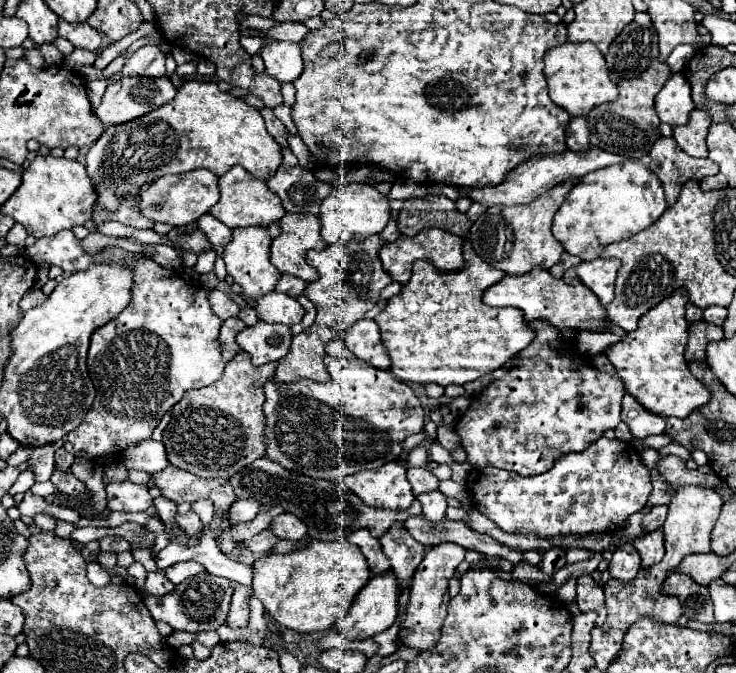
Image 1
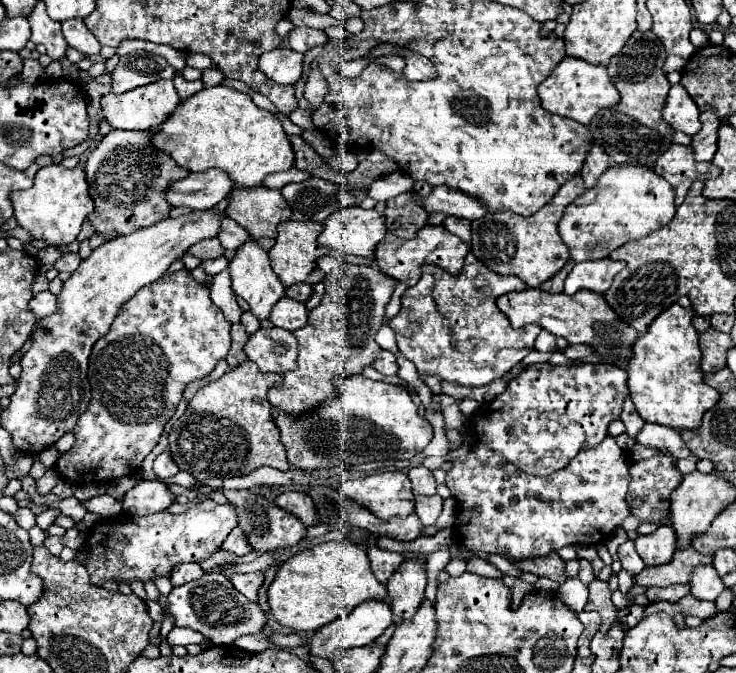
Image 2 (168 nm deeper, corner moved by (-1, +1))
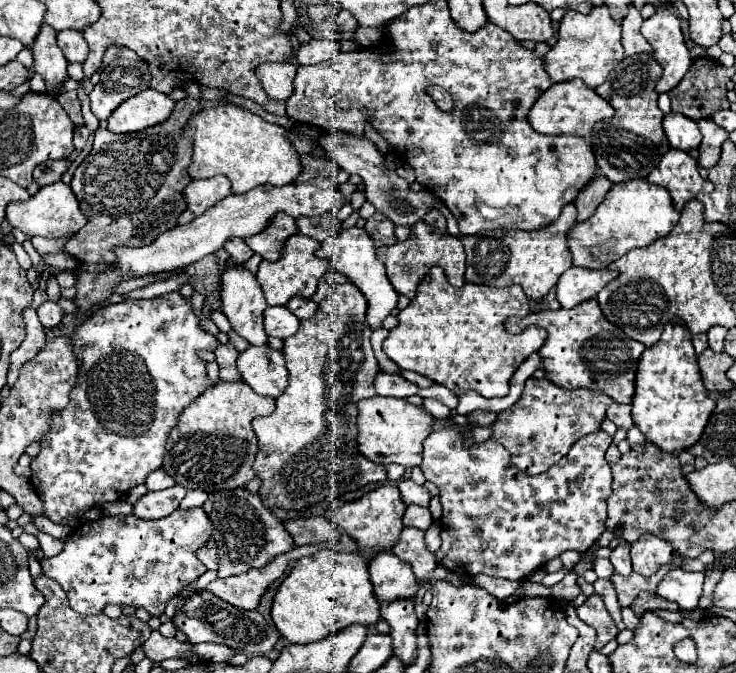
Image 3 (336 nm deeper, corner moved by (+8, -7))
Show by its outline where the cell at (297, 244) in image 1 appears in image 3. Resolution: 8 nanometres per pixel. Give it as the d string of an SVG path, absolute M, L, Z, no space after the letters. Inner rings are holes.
M294 234L294 236L290 236L284 242L280 258L276 262L268 262L268 260L260 262L256 278L258 278L258 282L260 282L262 290L264 290L266 302L270 306L284 306L292 296L310 298L316 292L318 280L330 268L330 264L326 262L326 258L318 258L314 254L316 248L318 248L318 242L314 238L308 238L308 236L302 236L302 234Z

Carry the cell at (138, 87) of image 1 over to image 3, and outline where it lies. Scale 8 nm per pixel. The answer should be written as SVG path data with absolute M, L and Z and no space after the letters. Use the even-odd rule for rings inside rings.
M144 90L114 110L114 114L108 118L108 130L118 134L146 130L166 120L172 114L172 108L174 100L170 100L168 94L158 90Z

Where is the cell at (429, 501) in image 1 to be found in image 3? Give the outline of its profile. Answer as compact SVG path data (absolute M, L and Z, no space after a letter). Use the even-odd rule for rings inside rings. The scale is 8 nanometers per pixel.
M408 506L404 512L404 526L414 526L420 530L428 530L432 524L432 514L424 506Z

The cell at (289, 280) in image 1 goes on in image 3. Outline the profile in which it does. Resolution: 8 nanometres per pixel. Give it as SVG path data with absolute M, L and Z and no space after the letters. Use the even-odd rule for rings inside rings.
M294 296L286 306L288 306L288 308L292 310L292 314L294 314L296 318L300 318L300 320L312 318L314 312L316 312L316 308L318 308L318 304L314 304L310 298L298 298L298 296Z

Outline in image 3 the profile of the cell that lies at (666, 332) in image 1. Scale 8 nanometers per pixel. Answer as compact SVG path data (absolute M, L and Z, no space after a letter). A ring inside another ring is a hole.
M666 324L658 344L642 352L634 384L632 420L648 442L664 452L680 452L700 440L716 402L706 396L692 346L692 334L682 324Z

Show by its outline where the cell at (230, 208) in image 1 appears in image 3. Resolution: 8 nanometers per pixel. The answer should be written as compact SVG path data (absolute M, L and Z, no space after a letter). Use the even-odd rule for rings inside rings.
M278 212L266 226L266 230L250 236L250 238L244 238L244 242L256 252L260 254L262 258L274 262L280 258L280 248L282 248L282 242L290 236L290 234L296 234L296 220L290 218L288 214L284 212Z

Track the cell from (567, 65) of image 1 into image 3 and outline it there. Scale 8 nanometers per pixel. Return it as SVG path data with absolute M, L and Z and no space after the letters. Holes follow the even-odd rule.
M566 80L552 84L542 96L534 102L534 106L528 112L530 126L540 134L574 134L574 136L586 136L592 126L598 120L610 118L614 114L614 108L592 88L588 88L582 80Z

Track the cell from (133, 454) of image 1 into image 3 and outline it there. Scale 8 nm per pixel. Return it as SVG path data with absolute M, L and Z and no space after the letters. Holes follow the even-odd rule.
M162 468L150 472L148 478L146 478L148 490L164 490L164 488L170 488L170 486L174 486L174 484L176 484L174 478L170 478Z

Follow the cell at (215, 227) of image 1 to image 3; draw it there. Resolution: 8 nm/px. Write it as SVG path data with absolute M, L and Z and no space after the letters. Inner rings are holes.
M230 238L230 242L224 244L224 250L230 254L234 264L244 264L250 258L250 254L254 254L242 238Z

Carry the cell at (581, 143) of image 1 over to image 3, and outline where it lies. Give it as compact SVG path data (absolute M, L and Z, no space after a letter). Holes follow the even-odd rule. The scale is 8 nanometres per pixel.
M596 174L596 176L586 184L586 188L580 190L578 198L574 200L574 204L576 204L576 208L578 208L578 222L582 222L582 220L590 218L590 214L594 214L596 206L604 200L604 196L606 196L606 192L610 190L610 186L612 186L612 182L610 182L606 176Z

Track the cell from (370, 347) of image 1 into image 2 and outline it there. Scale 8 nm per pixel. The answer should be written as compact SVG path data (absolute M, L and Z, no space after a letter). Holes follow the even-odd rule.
M381 350L379 352L379 358L375 360L373 368L379 370L381 374L397 374L397 370L399 370L395 356L391 352L387 352L387 350Z

